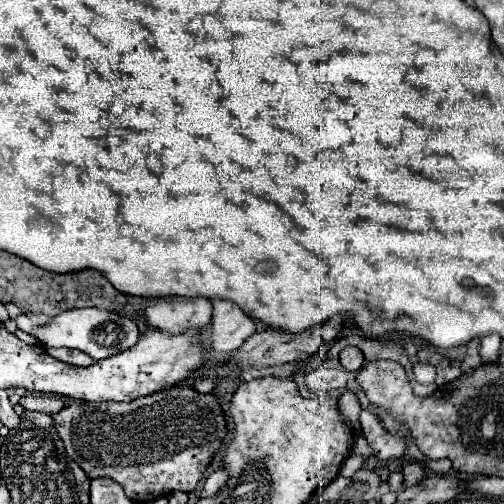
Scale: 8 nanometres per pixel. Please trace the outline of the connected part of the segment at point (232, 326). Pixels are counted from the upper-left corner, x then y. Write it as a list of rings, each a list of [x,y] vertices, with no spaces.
[[[213,300],[213,306],[215,310],[211,320],[211,352],[227,354],[231,350],[237,350],[237,346],[241,346],[251,334],[255,334],[255,322],[249,316],[245,316],[237,304],[229,300]]]

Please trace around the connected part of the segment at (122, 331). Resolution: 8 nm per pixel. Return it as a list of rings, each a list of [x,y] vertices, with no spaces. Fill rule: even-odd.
[[[97,308],[69,310],[55,318],[49,318],[43,326],[33,326],[25,314],[19,314],[15,318],[15,322],[23,332],[35,336],[37,342],[45,348],[77,348],[77,350],[89,354],[93,360],[103,360],[103,358],[115,356],[115,354],[127,350],[129,346],[133,346],[139,338],[139,330],[133,320],[119,316],[115,312],[97,310]]]

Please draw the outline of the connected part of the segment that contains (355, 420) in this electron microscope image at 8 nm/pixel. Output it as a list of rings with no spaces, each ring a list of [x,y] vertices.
[[[345,392],[339,396],[339,412],[341,416],[349,422],[349,426],[353,430],[359,428],[359,412],[361,412],[361,406],[359,406],[359,400],[355,398],[353,392]]]

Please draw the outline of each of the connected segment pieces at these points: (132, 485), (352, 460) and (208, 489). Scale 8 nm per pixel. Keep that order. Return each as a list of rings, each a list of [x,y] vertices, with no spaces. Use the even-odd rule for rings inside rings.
[[[173,386],[153,392],[131,402],[69,402],[61,412],[51,414],[53,424],[65,444],[67,456],[73,458],[89,478],[111,478],[119,482],[133,502],[153,502],[175,490],[193,492],[219,452],[227,436],[227,418],[221,400],[213,394],[201,394],[191,386]]]
[[[349,456],[349,458],[343,462],[339,474],[345,476],[345,478],[351,478],[361,466],[363,466],[363,458],[359,458],[359,456]]]
[[[217,470],[213,474],[206,478],[204,488],[200,493],[200,498],[206,498],[207,496],[214,496],[222,487],[227,484],[229,480],[229,474],[225,470]]]

